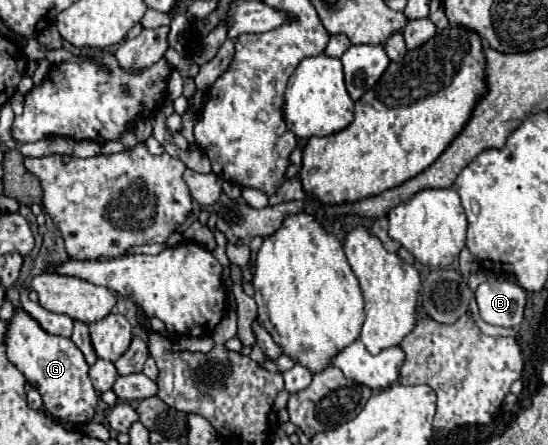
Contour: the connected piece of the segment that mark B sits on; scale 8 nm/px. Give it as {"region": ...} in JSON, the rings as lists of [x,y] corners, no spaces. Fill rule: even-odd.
{"region":[[[488,280],[478,286],[476,302],[484,322],[512,328],[522,322],[526,292],[510,280]]]}

